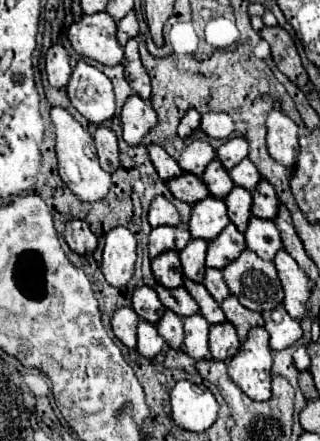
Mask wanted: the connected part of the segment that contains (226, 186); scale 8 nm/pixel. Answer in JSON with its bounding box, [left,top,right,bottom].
[201,160,235,200]

